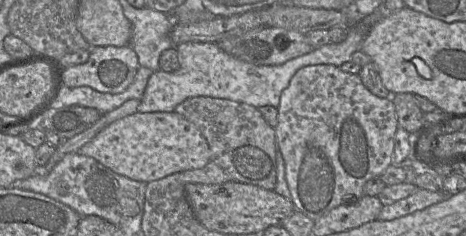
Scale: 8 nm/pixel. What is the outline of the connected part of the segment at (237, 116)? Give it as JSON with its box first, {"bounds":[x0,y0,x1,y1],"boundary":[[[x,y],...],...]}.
{"bounds":[174,97,277,190],"boundary":[[[191,97],[174,110],[193,123],[206,139],[211,161],[221,167],[231,180],[273,190],[277,181],[276,134],[257,108],[237,101]]]}

